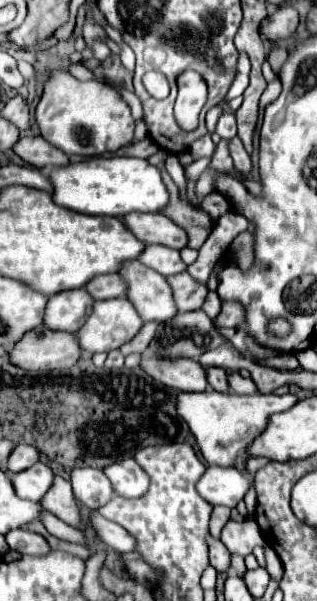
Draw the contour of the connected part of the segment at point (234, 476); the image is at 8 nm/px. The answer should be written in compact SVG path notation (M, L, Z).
M209 466L203 478L197 482L197 492L213 506L237 506L249 492L251 484L251 476L239 472L237 468Z

